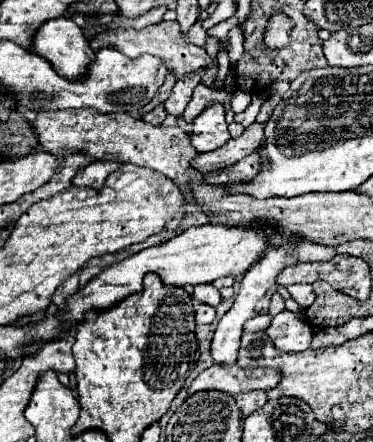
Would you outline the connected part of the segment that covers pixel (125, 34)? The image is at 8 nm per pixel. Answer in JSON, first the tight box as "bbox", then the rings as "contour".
{"bbox":[90,21,224,89],"contour":[[[160,21],[156,25],[150,25],[150,27],[144,27],[144,29],[114,29],[114,31],[106,31],[106,33],[100,33],[96,35],[92,41],[90,41],[92,49],[98,51],[98,49],[104,49],[104,47],[114,47],[118,49],[120,53],[128,55],[128,57],[140,57],[142,53],[150,53],[150,55],[158,55],[166,61],[168,69],[176,75],[176,79],[184,77],[186,73],[194,73],[194,71],[204,71],[202,73],[202,83],[206,87],[214,87],[214,89],[224,89],[222,85],[216,85],[218,81],[218,61],[216,57],[212,59],[206,49],[200,49],[192,43],[182,43],[182,37],[180,37],[180,29],[178,29],[178,23],[176,21]]]}

